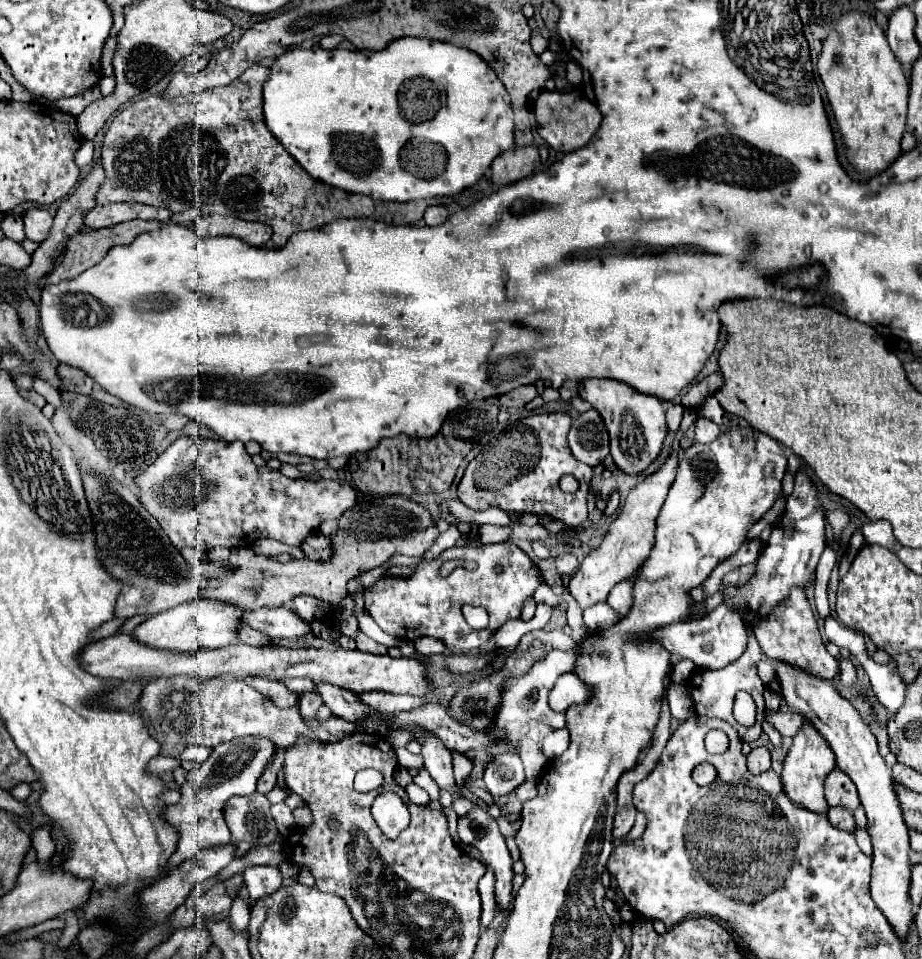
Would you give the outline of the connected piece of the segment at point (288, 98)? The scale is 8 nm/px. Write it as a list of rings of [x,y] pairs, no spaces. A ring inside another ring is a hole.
[[[422,37],[394,39],[386,49],[380,49],[380,51],[348,51],[341,48],[324,51],[318,48],[316,51],[292,49],[284,53],[272,63],[270,77],[264,83],[264,119],[272,135],[314,179],[350,193],[370,195],[372,199],[380,199],[380,201],[404,203],[412,199],[444,197],[444,195],[460,193],[462,189],[474,185],[486,173],[494,157],[514,149],[514,113],[512,113],[510,95],[504,89],[502,81],[494,75],[494,71],[490,71],[490,67],[476,53],[468,49]]]

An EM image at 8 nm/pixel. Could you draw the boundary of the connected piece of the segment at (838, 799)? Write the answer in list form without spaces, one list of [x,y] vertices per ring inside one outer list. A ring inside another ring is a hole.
[[[832,769],[830,775],[826,777],[824,785],[824,795],[830,807],[846,807],[848,811],[854,811],[860,807],[858,803],[858,793],[854,791],[854,783],[850,783],[850,777],[844,771]]]

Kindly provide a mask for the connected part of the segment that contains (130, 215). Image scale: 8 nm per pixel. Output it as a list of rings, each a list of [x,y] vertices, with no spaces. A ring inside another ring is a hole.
[[[108,203],[104,207],[94,207],[92,211],[88,211],[84,217],[84,223],[88,229],[96,231],[96,229],[114,227],[118,223],[132,221],[132,219],[146,219],[146,221],[156,219],[160,223],[166,223],[170,215],[172,213],[166,209],[150,207],[144,203]]]

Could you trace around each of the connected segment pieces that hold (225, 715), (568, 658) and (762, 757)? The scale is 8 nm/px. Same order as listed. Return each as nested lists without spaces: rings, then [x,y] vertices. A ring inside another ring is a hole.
[[[156,679],[142,689],[140,705],[156,731],[162,755],[170,757],[178,757],[194,743],[214,749],[242,735],[270,735],[284,751],[294,747],[298,737],[310,739],[310,729],[302,721],[298,707],[278,709],[248,683],[236,679],[210,679],[206,683],[198,683],[196,679]]]
[[[552,651],[544,661],[536,663],[532,667],[532,671],[524,677],[518,677],[518,679],[508,679],[502,687],[502,707],[500,707],[500,715],[498,715],[498,721],[494,727],[488,729],[488,733],[494,733],[494,735],[510,735],[514,739],[518,739],[518,733],[526,733],[528,731],[528,721],[534,719],[534,721],[540,721],[552,729],[560,729],[564,727],[564,715],[562,713],[554,713],[550,707],[548,707],[548,691],[552,689],[554,681],[558,679],[558,675],[564,675],[564,673],[570,673],[574,669],[574,663],[576,663],[576,657],[580,655],[580,651]]]
[[[756,747],[748,755],[748,771],[752,775],[760,775],[770,769],[770,753],[766,747]]]

